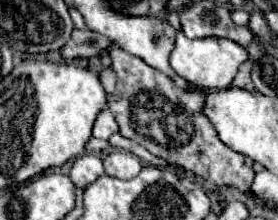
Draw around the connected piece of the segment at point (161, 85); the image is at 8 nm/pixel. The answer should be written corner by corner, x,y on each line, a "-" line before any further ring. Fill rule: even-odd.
113,45
109,49
113,69
117,73
117,89
109,97
109,111
119,123
123,137
137,141
149,153
165,159
169,165
179,165
203,177
211,185
227,185
247,191
253,181
253,169
243,163
244,155
223,145
203,111
203,95
197,91
183,91
173,85
163,73
145,65
139,57
125,53

